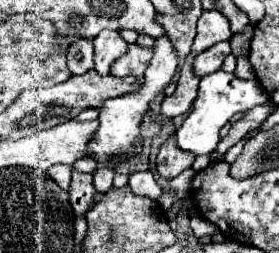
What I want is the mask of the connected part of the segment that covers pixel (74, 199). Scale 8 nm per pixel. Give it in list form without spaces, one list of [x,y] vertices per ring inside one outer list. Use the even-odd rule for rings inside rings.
[[[74,171],[72,173],[72,185],[68,189],[70,193],[70,205],[76,215],[84,215],[86,211],[92,209],[92,199],[94,199],[94,187],[92,187],[92,175],[84,175]]]

